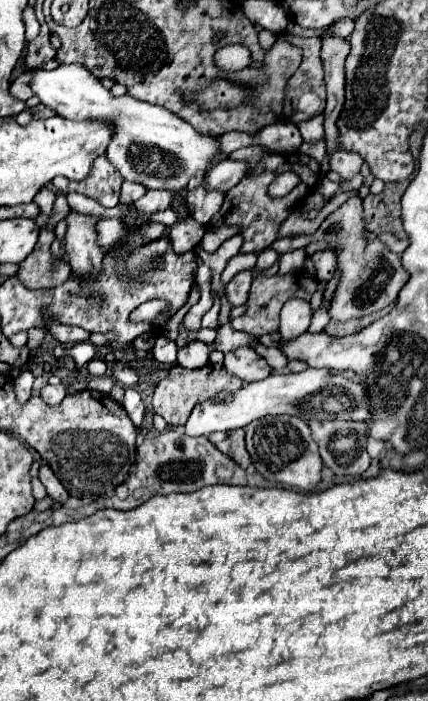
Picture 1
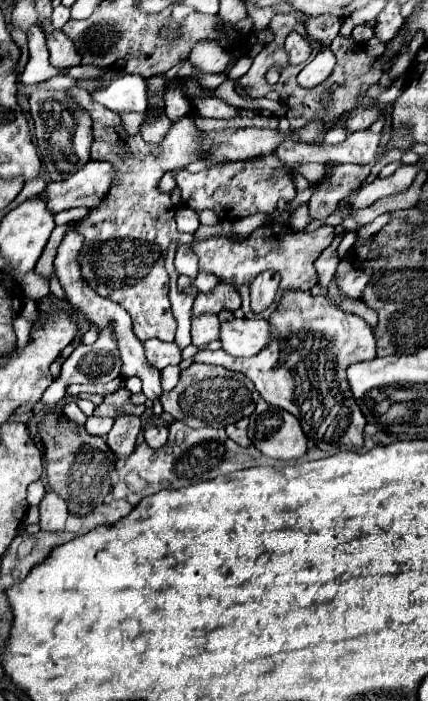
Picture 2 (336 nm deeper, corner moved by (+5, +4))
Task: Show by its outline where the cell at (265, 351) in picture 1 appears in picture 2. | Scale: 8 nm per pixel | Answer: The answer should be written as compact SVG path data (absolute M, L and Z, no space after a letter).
M200 271L193 281L193 284L198 288L198 290L204 293L212 291L217 283L218 279L214 275L205 271Z

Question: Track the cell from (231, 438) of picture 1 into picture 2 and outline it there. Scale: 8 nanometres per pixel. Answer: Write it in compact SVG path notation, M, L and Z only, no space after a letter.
M244 417L241 421L237 421L237 423L233 423L227 427L227 435L229 435L229 437L233 437L233 439L235 439L235 443L241 443L243 447L247 447L247 445L251 445L249 435L247 434L248 425L249 418Z

